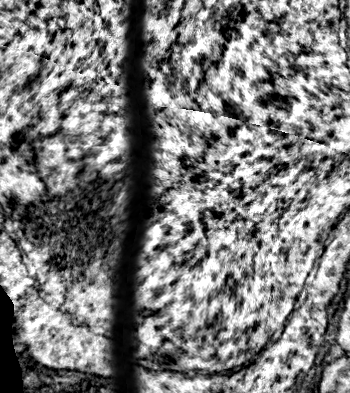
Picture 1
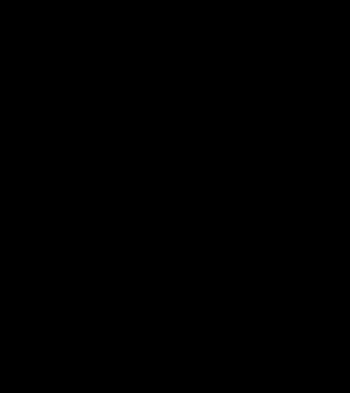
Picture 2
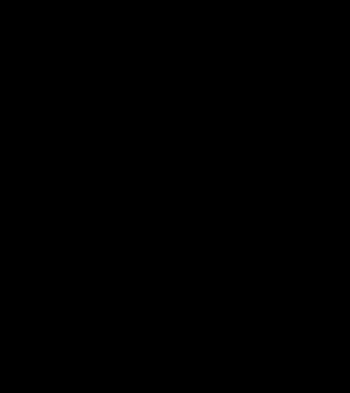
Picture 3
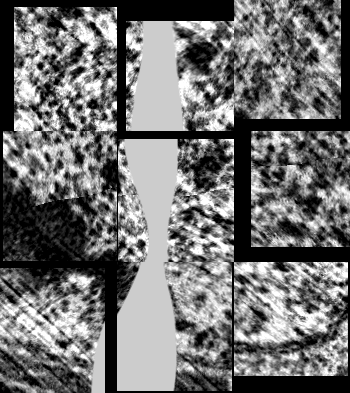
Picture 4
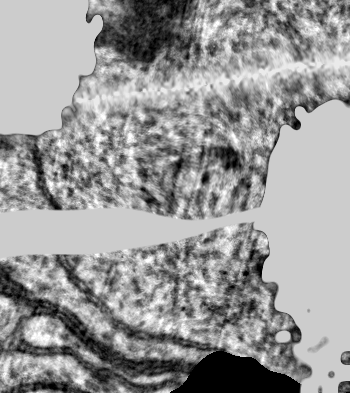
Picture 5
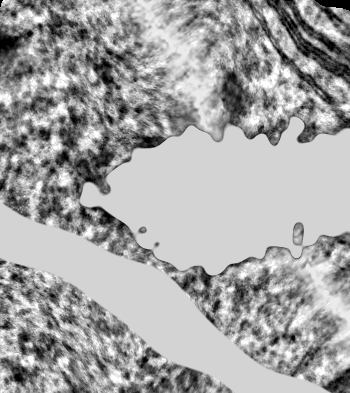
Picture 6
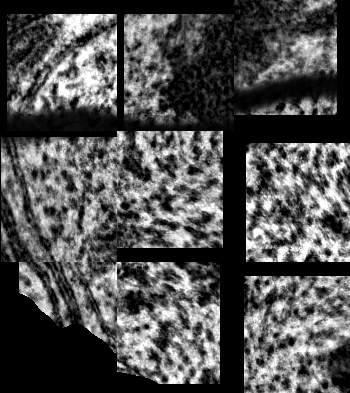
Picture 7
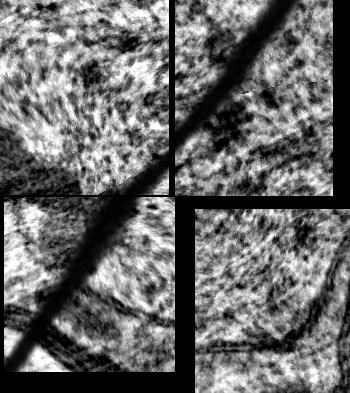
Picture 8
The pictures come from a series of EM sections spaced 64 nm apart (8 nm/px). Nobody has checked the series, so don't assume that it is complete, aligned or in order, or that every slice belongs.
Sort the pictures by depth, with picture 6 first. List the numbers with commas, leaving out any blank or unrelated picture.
6, 1, 5, 7, 4, 8

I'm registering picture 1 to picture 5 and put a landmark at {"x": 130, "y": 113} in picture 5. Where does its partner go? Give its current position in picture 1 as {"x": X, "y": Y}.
{"x": 152, "y": 249}

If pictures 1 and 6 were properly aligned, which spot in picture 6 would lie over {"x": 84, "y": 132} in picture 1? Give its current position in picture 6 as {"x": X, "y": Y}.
{"x": 85, "y": 382}

